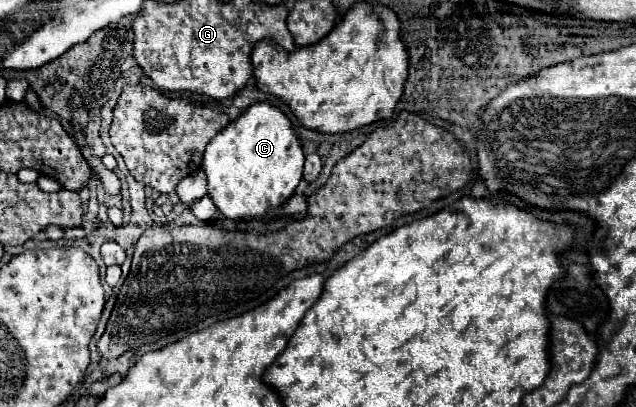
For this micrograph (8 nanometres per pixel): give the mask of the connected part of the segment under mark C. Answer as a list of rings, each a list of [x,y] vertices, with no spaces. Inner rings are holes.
[[[263,100],[249,106],[237,120],[229,122],[221,132],[217,132],[211,138],[211,142],[203,152],[201,168],[207,174],[209,196],[213,198],[217,208],[227,218],[237,220],[245,216],[261,216],[267,210],[285,204],[301,180],[303,160],[305,160],[305,154],[299,144],[299,136],[295,134],[293,122],[287,118],[287,114],[279,106],[271,104],[269,100]]]

